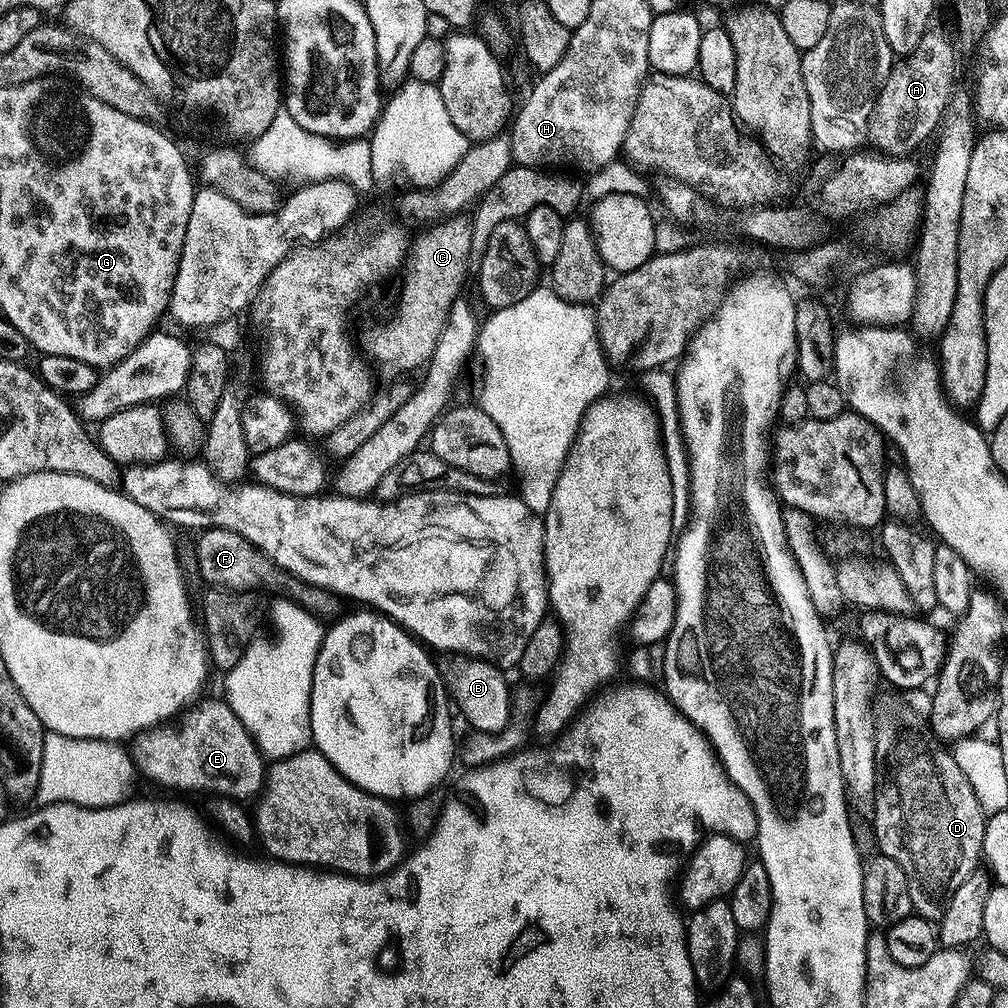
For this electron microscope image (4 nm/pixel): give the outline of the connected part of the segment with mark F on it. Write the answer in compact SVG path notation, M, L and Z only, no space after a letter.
M219 526L205 528L199 533L199 536L196 552L200 576L208 583L208 586L215 586L217 589L229 592L250 593L260 590L256 588L265 588L268 592L277 592L275 594L277 597L295 601L321 622L332 622L340 616L338 614L342 600L336 593L313 584L305 584L297 576L285 572L261 548L255 548L249 540L244 540L236 532L230 531L229 528Z

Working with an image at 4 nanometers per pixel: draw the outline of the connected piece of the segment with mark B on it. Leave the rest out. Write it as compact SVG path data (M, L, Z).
M456 654L451 658L441 659L438 667L440 679L444 681L451 703L457 713L460 711L464 715L469 729L478 732L500 732L510 722L508 711L511 708L513 711L514 708L510 699L510 688L508 692L508 684L504 681L505 673L495 664L474 656Z

